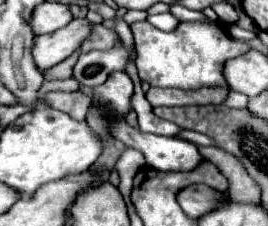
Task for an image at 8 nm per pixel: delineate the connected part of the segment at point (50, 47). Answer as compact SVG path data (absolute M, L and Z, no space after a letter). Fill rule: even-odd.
M74 18L68 26L52 34L34 36L32 56L36 66L44 72L60 60L66 60L74 52L74 48L78 48L78 44L82 44L82 40L88 36L88 28L90 22L86 18Z

